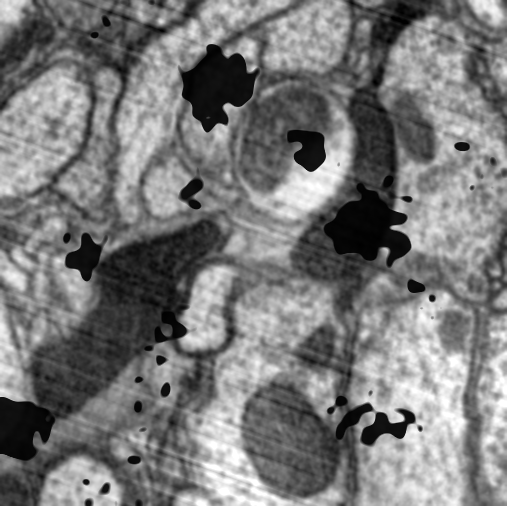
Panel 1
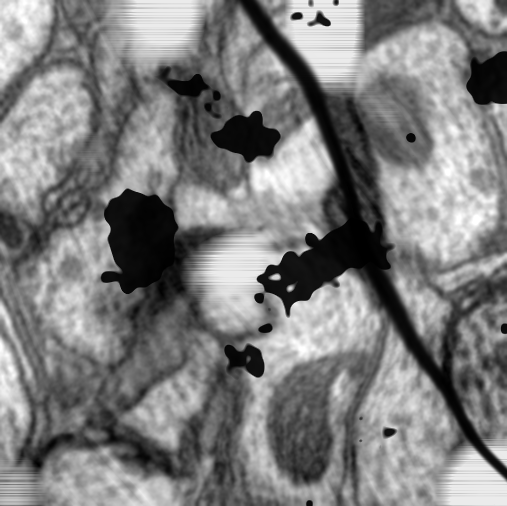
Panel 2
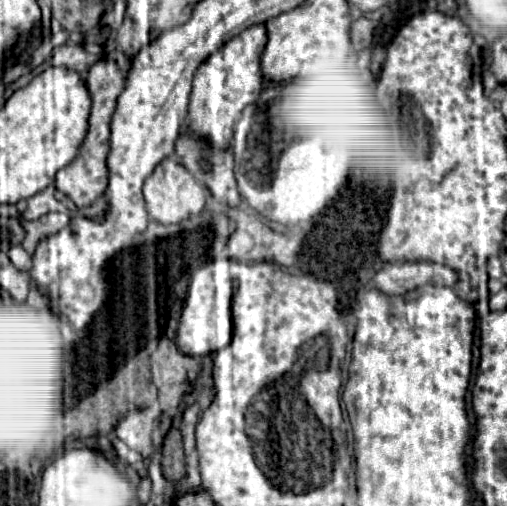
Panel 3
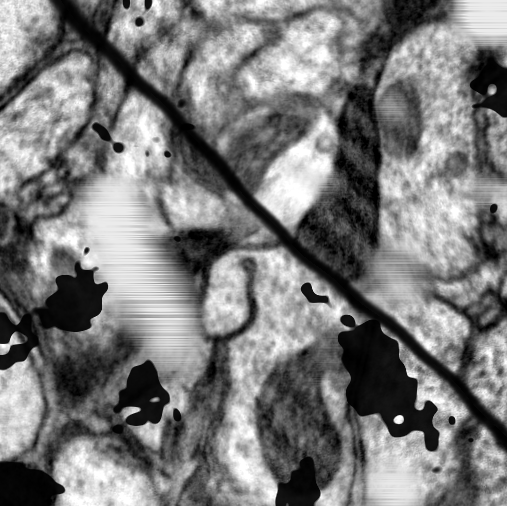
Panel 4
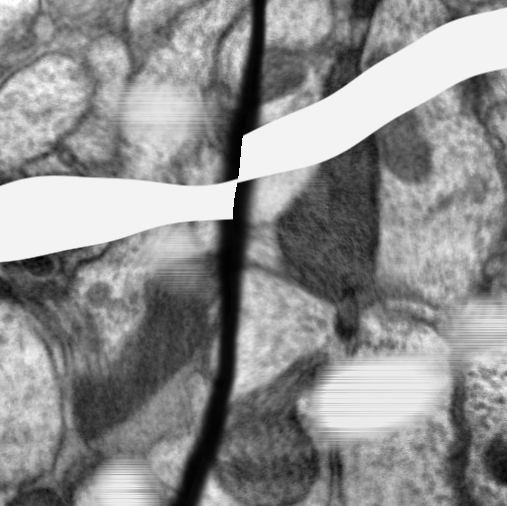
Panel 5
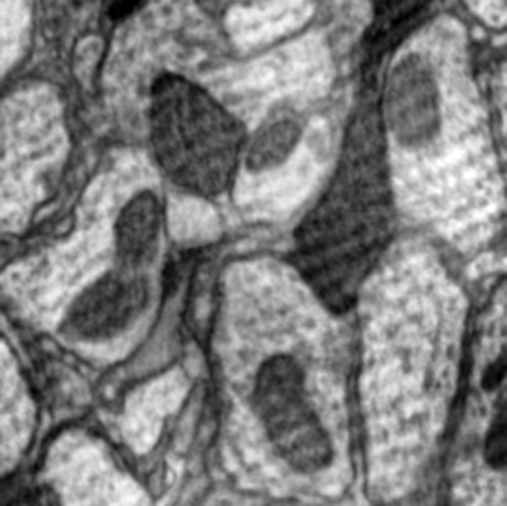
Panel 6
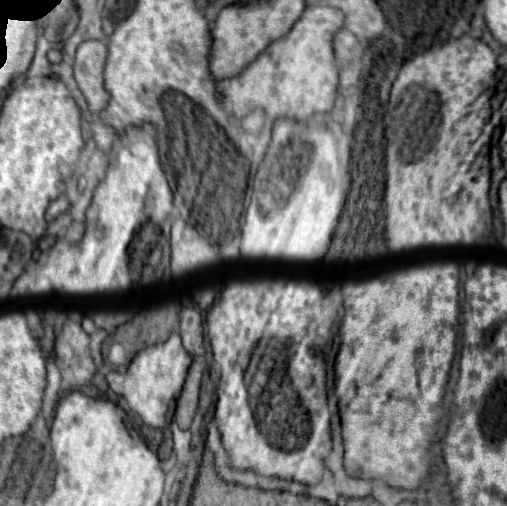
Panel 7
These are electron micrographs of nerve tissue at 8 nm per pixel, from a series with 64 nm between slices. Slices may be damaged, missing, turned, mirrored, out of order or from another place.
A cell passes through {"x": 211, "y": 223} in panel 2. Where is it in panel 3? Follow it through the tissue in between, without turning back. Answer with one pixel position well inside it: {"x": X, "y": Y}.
{"x": 172, "y": 195}

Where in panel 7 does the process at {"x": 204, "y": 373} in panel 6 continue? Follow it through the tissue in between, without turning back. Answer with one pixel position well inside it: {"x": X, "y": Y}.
{"x": 192, "y": 326}

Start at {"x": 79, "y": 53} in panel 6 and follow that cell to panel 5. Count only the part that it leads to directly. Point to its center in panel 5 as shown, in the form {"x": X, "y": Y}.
{"x": 91, "y": 145}

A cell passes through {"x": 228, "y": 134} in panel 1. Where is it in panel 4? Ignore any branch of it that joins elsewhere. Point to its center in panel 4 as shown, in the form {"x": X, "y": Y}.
{"x": 206, "y": 80}

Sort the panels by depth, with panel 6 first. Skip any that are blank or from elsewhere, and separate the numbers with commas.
6, 7, 2, 4, 5, 3, 1

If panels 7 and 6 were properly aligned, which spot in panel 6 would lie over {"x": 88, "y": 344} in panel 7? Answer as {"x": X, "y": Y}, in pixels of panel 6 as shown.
{"x": 80, "y": 383}

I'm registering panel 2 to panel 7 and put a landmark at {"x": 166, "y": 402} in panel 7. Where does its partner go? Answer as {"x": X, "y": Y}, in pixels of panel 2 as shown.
{"x": 190, "y": 424}

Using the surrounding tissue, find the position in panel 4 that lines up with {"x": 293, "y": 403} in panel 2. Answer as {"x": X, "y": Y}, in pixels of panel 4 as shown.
{"x": 284, "y": 404}

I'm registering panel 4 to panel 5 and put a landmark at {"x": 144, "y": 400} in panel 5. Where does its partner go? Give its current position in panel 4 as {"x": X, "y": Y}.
{"x": 125, "y": 362}

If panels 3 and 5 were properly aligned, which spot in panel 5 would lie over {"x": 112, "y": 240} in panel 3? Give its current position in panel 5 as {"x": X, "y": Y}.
{"x": 147, "y": 262}

